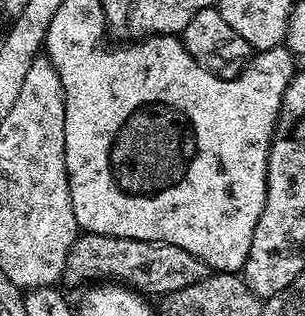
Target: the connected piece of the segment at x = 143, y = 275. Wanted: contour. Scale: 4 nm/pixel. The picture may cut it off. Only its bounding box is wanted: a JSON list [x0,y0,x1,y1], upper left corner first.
[64,233,209,297]

